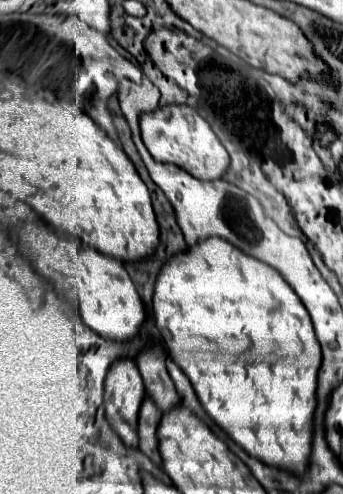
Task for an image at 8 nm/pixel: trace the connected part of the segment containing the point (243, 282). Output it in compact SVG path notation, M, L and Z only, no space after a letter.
M210 237L162 267L154 291L154 319L172 361L190 379L208 417L250 457L268 467L302 475L312 451L312 415L322 357L308 311L292 287L270 265L240 253L220 237Z

